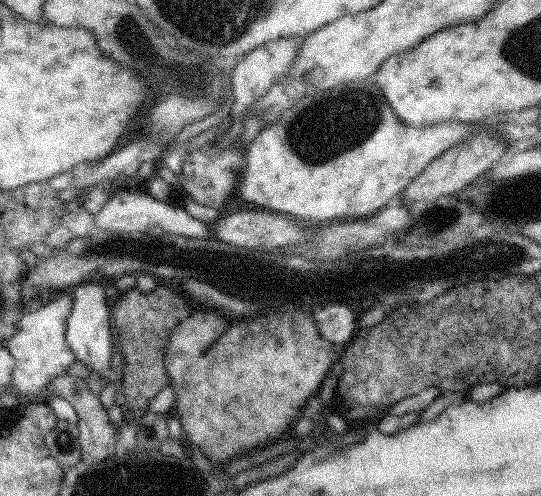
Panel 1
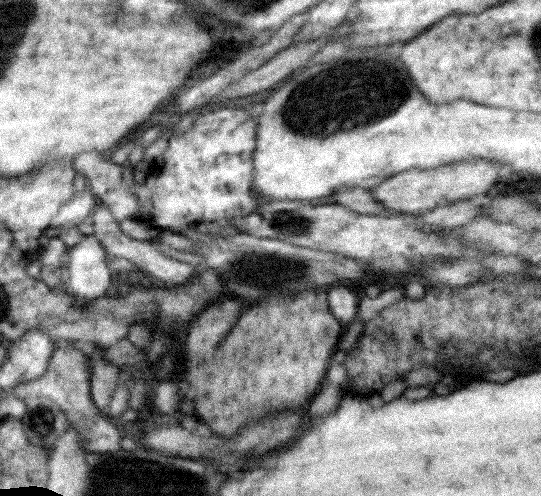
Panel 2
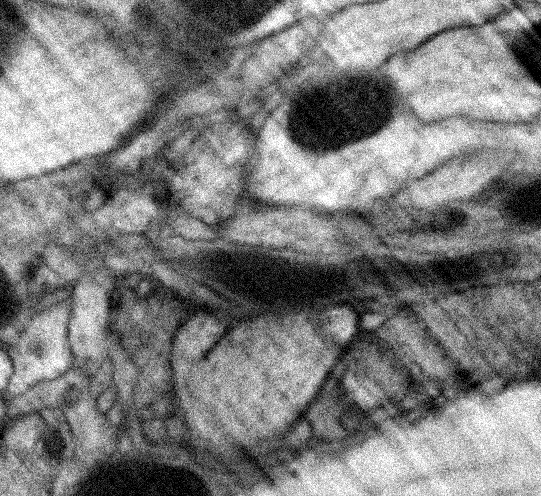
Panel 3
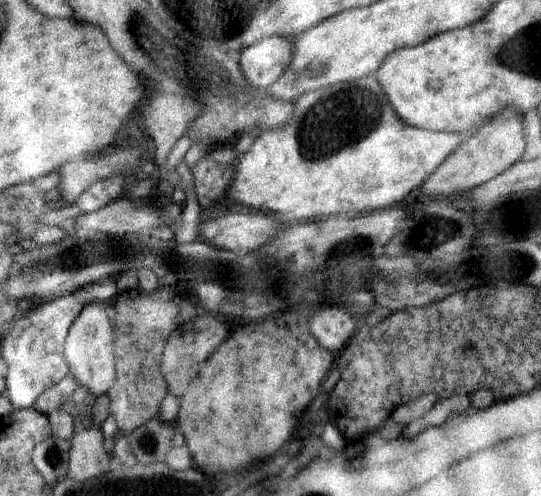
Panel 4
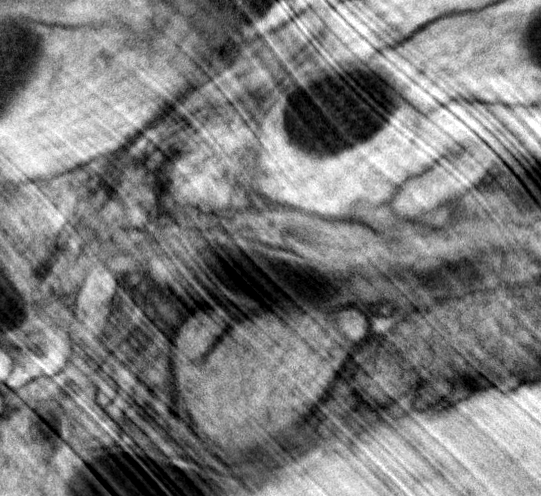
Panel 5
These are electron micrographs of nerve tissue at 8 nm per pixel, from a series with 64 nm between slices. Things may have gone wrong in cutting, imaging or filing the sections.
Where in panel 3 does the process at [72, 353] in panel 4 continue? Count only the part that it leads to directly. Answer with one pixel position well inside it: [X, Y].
[90, 304]

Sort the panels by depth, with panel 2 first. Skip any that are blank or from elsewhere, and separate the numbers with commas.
2, 5, 3, 1, 4

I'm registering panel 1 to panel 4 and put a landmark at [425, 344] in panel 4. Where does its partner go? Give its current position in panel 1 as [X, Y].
[426, 341]

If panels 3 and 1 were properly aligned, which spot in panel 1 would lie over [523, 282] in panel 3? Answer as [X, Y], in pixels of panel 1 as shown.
[520, 274]

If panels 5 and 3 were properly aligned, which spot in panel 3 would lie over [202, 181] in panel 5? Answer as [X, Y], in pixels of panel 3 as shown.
[205, 195]

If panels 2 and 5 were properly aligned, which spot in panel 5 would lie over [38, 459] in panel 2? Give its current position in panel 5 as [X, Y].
[44, 452]

